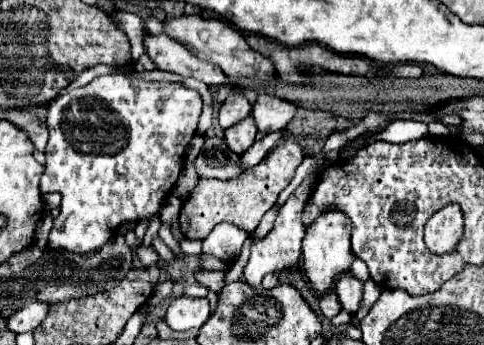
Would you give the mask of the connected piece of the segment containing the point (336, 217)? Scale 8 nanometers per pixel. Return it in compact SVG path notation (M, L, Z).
M325 212L321 214L313 226L309 226L305 238L303 238L303 272L315 290L315 294L323 296L329 292L337 278L351 270L353 252L351 252L351 220L343 212Z

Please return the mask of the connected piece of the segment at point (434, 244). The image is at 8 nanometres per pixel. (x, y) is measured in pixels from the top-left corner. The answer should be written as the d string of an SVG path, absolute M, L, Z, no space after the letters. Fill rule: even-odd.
M449 204L429 218L425 226L425 244L435 254L453 251L463 232L463 214L457 204Z

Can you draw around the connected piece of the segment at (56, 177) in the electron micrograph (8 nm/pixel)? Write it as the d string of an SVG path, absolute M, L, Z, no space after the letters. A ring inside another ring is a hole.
M107 74L107 76L97 76L93 78L87 86L67 92L59 98L55 98L47 108L47 128L49 128L49 142L45 148L45 156L47 156L47 164L45 164L45 172L41 176L41 192L49 194L49 192L59 192L61 194L61 206L59 206L59 216L53 220L53 228L51 228L51 236L49 236L49 250L67 250L67 252L77 252L77 254L85 254L85 252L93 252L97 248L101 248L101 244L105 244L115 228L123 222L135 222L135 220L143 220L147 216L153 216L161 210L163 200L169 196L171 188L175 186L181 170L183 170L183 152L185 146L189 144L189 140L193 138L197 124L199 124L199 116L201 116L201 96L197 90L185 88L183 84L175 84L175 82L155 82L155 80L143 80L143 78L129 78L123 74Z

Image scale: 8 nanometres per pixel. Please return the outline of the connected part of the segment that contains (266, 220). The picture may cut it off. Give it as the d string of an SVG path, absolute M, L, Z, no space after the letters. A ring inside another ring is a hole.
M273 206L271 210L267 210L267 212L265 212L265 216L263 216L263 218L261 218L261 222L259 222L259 226L257 226L257 228L253 230L253 234L251 234L253 242L257 242L261 236L267 236L267 234L271 232L271 228L273 228L273 220L275 220L277 212L279 212L279 208L277 208L277 206Z

